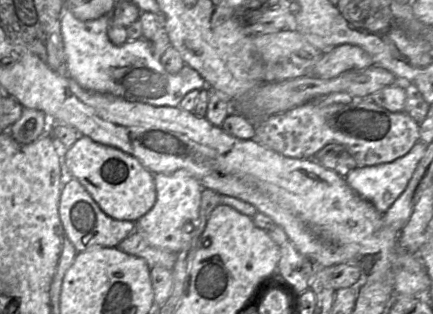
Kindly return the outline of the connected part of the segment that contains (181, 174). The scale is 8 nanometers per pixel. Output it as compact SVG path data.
M183 169L171 174L155 174L154 182L156 202L149 212L135 222L135 231L150 245L178 254L187 246L198 243L194 221L199 216L203 187L194 176Z

